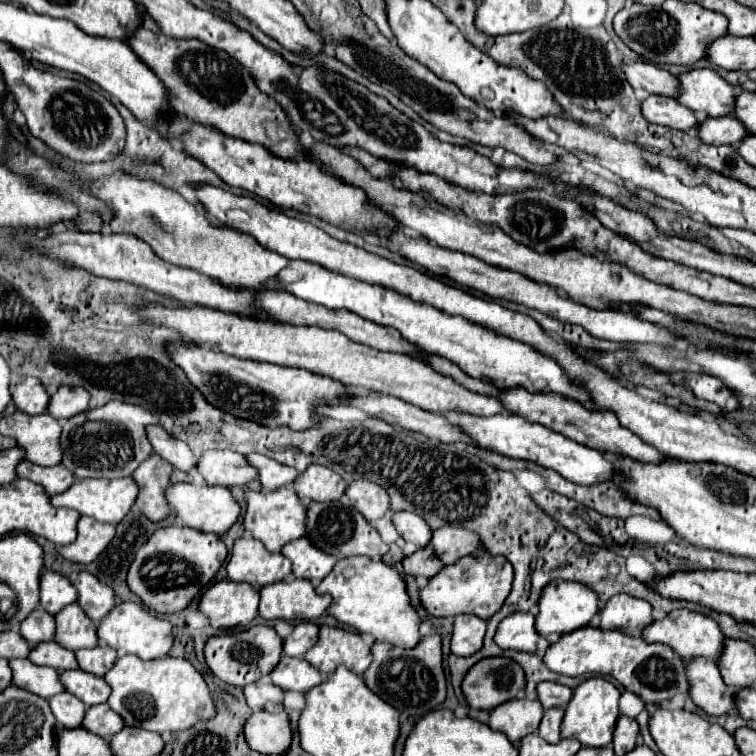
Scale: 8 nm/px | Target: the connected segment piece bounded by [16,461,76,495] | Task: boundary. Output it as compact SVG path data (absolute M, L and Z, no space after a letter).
M20 461L16 465L16 473L18 473L18 477L30 479L30 481L42 485L44 491L48 491L48 495L62 493L76 481L76 477L62 465L40 467L40 465L34 465L30 461Z

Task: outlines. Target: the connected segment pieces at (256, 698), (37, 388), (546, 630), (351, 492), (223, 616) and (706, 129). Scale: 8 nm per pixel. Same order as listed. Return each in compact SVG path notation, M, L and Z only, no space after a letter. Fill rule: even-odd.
M264 677L264 679L258 679L256 683L250 683L248 687L244 687L244 697L246 697L246 703L250 705L252 711L260 711L266 705L266 701L280 703L282 689L272 685L270 677Z
M16 377L12 381L12 401L20 411L40 415L46 411L48 399L50 395L36 377Z
M556 579L544 587L540 593L540 603L538 603L538 613L536 613L536 631L540 635L550 635L550 633L570 633L578 627L584 627L590 623L590 619L598 613L598 595L576 581L564 581Z
M358 479L348 483L346 487L346 497L352 501L352 505L368 519L380 519L388 509L390 509L390 501L388 501L388 493L384 491L382 485L372 483L368 479Z
M222 579L212 583L198 601L198 611L214 629L248 625L258 611L258 591L250 583Z
M730 115L724 117L708 117L700 121L700 127L696 127L700 141L708 145L738 145L748 133L744 125Z

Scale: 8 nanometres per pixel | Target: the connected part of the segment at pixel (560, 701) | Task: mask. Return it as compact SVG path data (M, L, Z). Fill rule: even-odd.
M542 681L536 687L538 691L538 701L542 703L544 709L550 707L566 707L570 697L572 697L572 689L560 683L552 683L552 681Z

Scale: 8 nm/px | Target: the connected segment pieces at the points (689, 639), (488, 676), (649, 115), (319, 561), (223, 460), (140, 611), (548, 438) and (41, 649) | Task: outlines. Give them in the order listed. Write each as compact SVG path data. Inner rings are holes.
M674 609L664 619L652 621L652 625L644 627L642 639L646 643L658 641L658 643L664 643L664 645L672 647L684 661L688 661L692 657L718 659L718 655L722 651L722 643L724 643L724 635L722 635L722 631L720 631L720 627L716 625L714 619L710 619L702 613L696 613L696 611L688 611L688 609Z
M486 657L468 669L462 693L472 709L492 709L524 691L524 673L508 657Z
M648 95L640 101L640 111L644 119L650 119L650 123L666 125L680 131L692 129L698 123L692 111L682 107L676 99L668 99L664 95Z
M300 537L282 547L282 553L292 561L292 573L318 585L336 565L336 557L318 551L306 537Z
M206 451L196 463L196 471L208 485L222 487L246 485L250 479L256 479L256 469L236 451Z
M128 601L128 603L120 603L116 605L96 627L96 635L98 641L116 649L120 655L124 653L132 653L138 655L140 659L158 659L168 655L170 647L172 647L172 625L166 619L158 619L154 615L150 615L144 607Z
M448 411L446 419L460 427L478 447L496 451L500 455L508 455L514 459L528 459L542 467L558 471L562 477L566 477L572 483L578 485L592 485L600 481L618 481L614 467L608 457L604 457L600 451L586 447L582 443L576 443L548 427L542 427L540 423L530 423L520 415L508 415L498 413L492 417L478 417L478 415L464 415L464 411Z
M56 641L52 643L38 643L32 647L28 659L36 665L48 665L54 667L56 671L66 671L66 669L78 669L76 657L70 649L64 649Z

